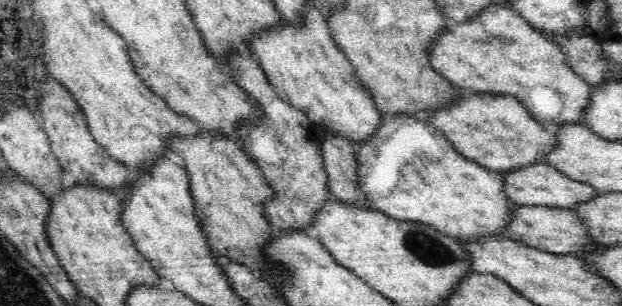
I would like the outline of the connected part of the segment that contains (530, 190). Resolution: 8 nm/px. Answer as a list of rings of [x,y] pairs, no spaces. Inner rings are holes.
[[[537,162],[523,165],[513,171],[501,171],[503,174],[503,192],[516,205],[548,205],[566,210],[579,201],[591,199],[597,190],[589,184],[575,181],[547,163]]]

